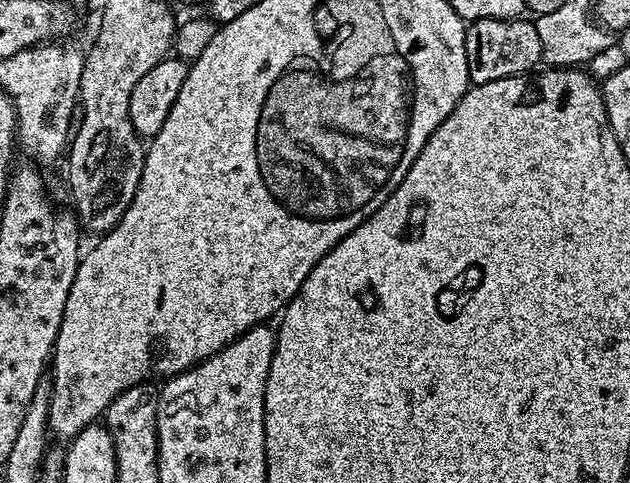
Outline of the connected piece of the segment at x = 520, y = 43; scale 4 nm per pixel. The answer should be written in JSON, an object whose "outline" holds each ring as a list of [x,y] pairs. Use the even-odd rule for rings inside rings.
{"outline":[[[527,17],[479,18],[466,30],[466,64],[468,80],[472,84],[486,84],[490,80],[515,78],[535,71],[541,65],[542,40],[538,40],[535,21]]]}

